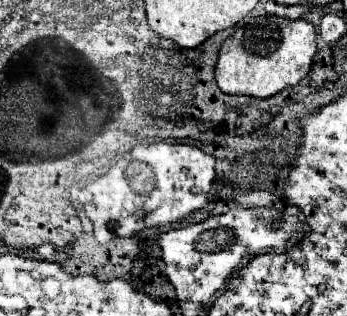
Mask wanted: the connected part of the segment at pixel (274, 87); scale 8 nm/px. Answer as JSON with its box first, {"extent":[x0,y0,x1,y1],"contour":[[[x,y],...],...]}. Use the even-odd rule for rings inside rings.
{"extent":[216,16,316,98],"contour":[[[260,16],[236,30],[220,50],[216,64],[216,82],[222,92],[270,98],[288,86],[296,86],[308,76],[316,54],[316,30],[306,20],[288,20],[280,16]]]}

